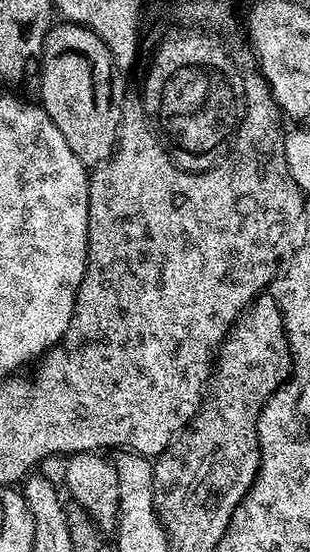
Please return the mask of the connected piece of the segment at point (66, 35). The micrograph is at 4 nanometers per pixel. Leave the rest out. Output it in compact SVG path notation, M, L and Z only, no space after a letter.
M63 21L62 26L55 25L46 34L46 42L42 45L42 98L40 104L48 112L52 124L60 128L64 140L68 140L68 148L76 152L76 156L88 168L93 168L106 161L114 153L114 144L118 140L118 129L122 119L122 102L128 96L128 90L122 83L123 71L114 63L108 44L86 26L75 22Z

